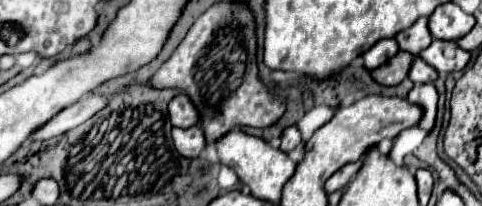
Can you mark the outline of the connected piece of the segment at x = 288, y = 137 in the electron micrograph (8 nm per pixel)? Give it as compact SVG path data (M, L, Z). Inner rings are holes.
M295 124L283 130L283 134L281 134L281 150L283 150L283 152L289 152L289 150L291 150L293 146L297 146L299 142L301 142L301 134L299 134L299 130L297 130Z

